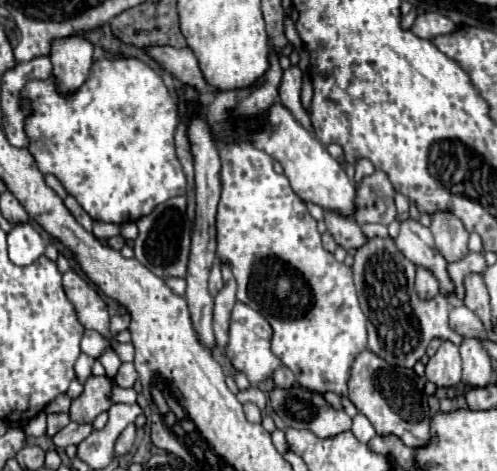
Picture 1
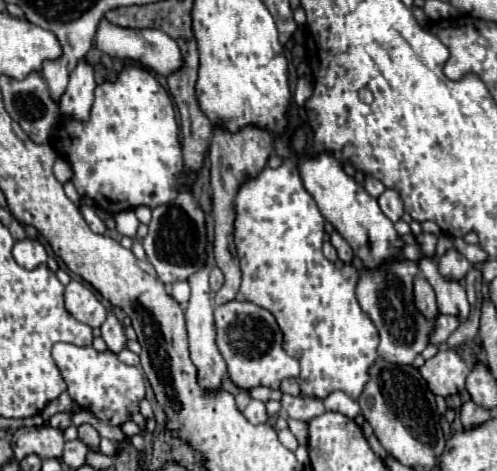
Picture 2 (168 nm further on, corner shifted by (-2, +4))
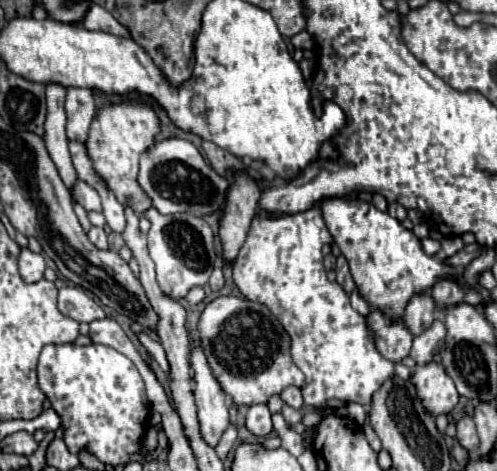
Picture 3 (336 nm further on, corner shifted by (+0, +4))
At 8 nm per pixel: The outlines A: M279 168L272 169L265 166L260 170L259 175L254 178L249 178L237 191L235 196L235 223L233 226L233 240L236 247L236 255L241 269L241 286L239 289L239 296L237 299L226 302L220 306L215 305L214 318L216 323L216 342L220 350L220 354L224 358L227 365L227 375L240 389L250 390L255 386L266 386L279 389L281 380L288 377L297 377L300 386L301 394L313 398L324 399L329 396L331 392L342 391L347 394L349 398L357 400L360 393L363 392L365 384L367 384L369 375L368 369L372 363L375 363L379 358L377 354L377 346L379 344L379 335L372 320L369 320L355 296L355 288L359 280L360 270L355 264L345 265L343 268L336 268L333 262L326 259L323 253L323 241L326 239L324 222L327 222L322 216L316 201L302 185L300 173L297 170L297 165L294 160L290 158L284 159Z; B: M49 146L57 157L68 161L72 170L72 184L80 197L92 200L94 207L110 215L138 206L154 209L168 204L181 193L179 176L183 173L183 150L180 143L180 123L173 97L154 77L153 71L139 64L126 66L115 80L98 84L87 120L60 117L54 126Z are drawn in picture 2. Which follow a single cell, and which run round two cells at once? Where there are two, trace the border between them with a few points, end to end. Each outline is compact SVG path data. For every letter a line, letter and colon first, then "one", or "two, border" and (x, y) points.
A: two, border (239, 297), (265, 308), (273, 316), (282, 334), (281, 346), (298, 362), (297, 377)
B: one

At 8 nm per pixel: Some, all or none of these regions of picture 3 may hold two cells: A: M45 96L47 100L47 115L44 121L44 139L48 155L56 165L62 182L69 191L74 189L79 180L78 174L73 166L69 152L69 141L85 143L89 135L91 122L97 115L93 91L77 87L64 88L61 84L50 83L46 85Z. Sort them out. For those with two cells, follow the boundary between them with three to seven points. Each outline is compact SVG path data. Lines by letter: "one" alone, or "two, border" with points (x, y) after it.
A: two, border (67, 89), (65, 91), (63, 108), (66, 114), (65, 131), (69, 140)

